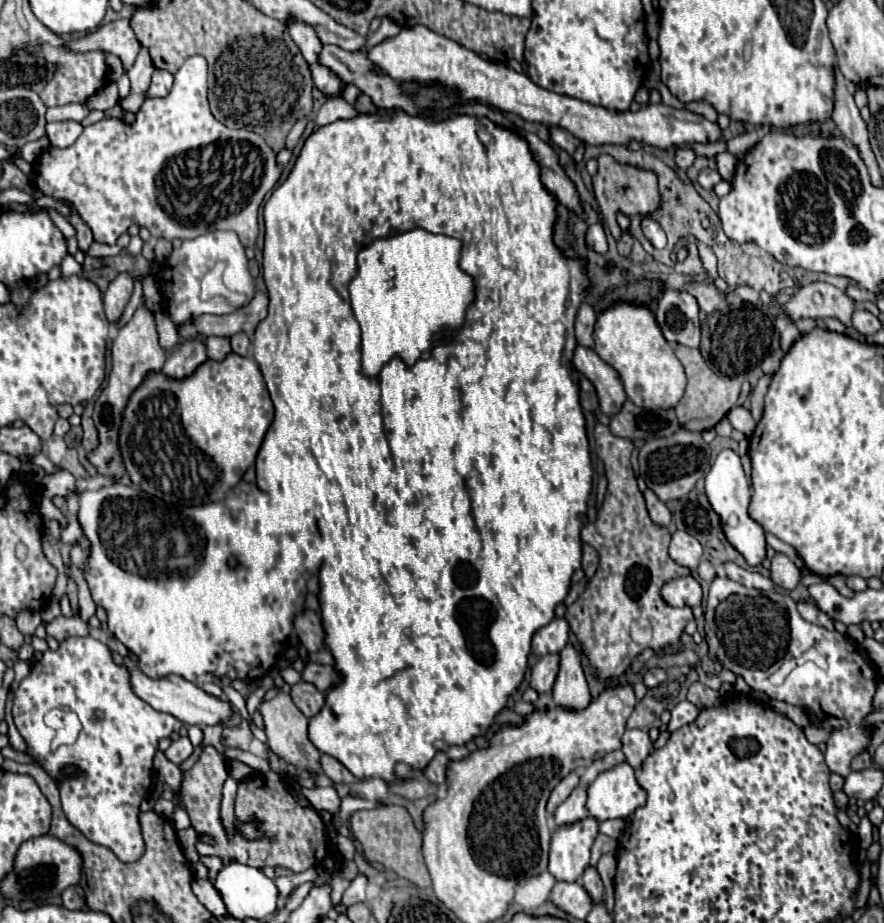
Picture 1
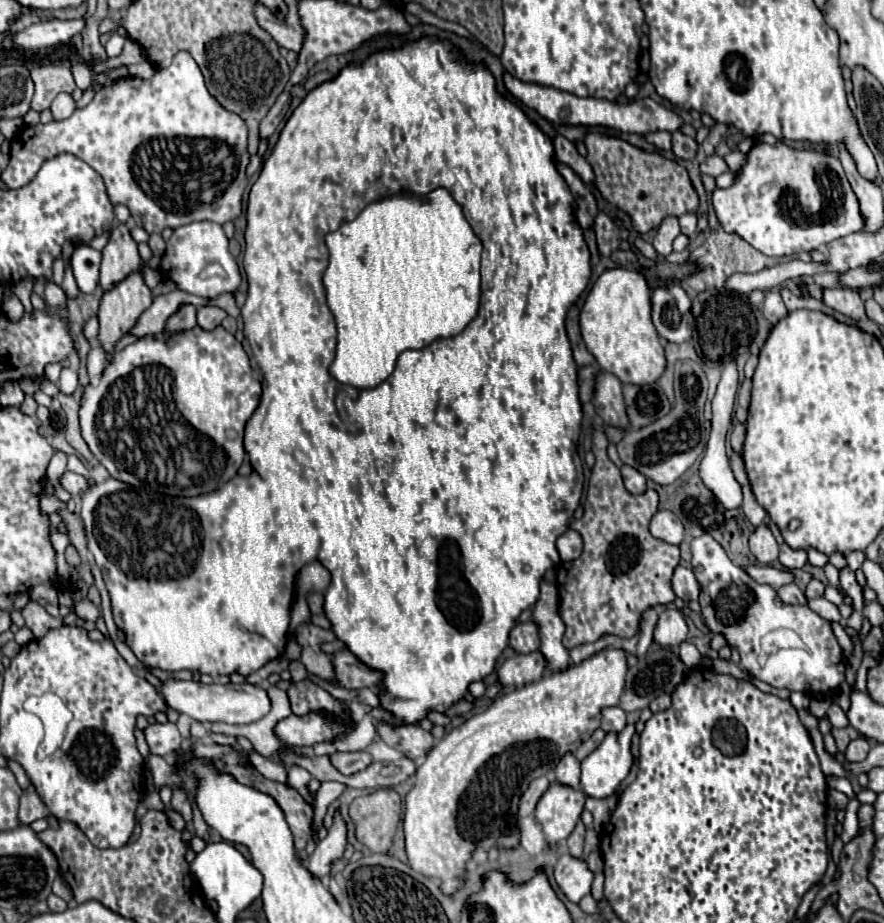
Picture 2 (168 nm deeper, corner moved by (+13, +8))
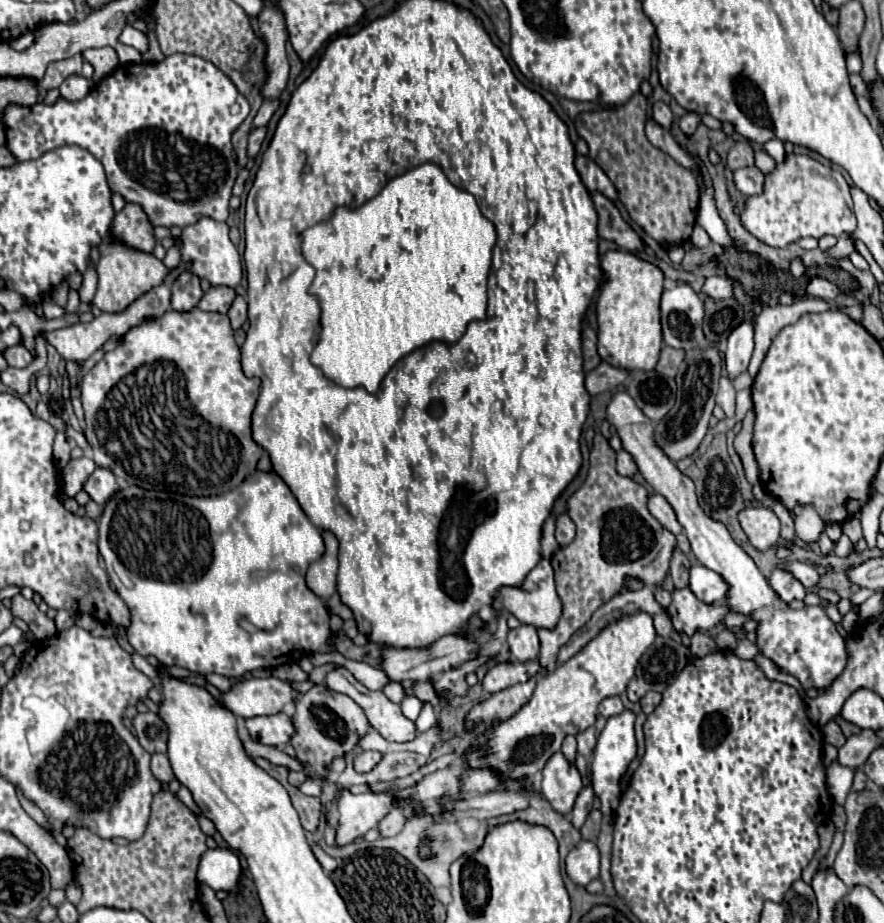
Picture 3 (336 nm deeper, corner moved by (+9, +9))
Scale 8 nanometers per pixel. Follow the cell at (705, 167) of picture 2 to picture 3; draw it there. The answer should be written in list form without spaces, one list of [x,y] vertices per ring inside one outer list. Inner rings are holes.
[[[739,140],[731,150],[729,150],[729,156],[727,156],[727,168],[731,170],[737,170],[737,168],[743,168],[743,166],[753,166],[755,164],[755,156],[753,156],[753,148],[749,144],[749,140]]]

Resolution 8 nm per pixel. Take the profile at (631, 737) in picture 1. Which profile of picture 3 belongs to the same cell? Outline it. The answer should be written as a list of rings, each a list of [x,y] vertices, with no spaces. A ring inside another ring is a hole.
[[[613,696],[613,698],[605,698],[599,706],[599,712],[609,718],[609,716],[615,716],[615,714],[621,714],[623,712],[623,704],[621,704],[621,698],[619,696]]]

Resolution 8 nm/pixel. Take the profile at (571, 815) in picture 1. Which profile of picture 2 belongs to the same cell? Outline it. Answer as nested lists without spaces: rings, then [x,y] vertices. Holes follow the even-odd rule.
[[[567,753],[561,763],[555,767],[555,783],[561,783],[561,785],[567,785],[567,787],[573,787],[573,789],[579,789],[579,761]]]

